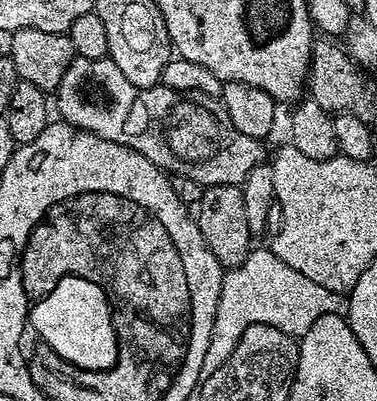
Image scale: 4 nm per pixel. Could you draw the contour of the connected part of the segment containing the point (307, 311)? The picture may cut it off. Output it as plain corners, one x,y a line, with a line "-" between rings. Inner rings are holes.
254,248
234,269
225,269
221,279
221,290
219,291
219,303
215,311
215,327
211,327
211,343
207,343
207,355
203,355
202,378
210,377
214,371
219,371
227,359
231,359
231,351
239,343
243,331
255,323
263,323
271,327
279,327
287,335
301,338
307,331
311,331
311,326
315,324
315,319
323,319
323,315
344,314
347,309
346,294
327,291
327,287
320,283
314,283
312,279
307,279
307,275
295,271
295,267
290,267
288,263
283,263
279,255
275,255
272,248

